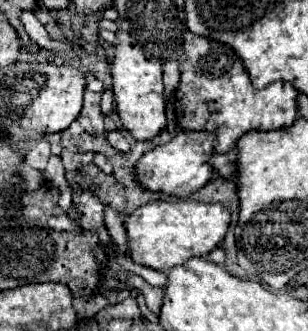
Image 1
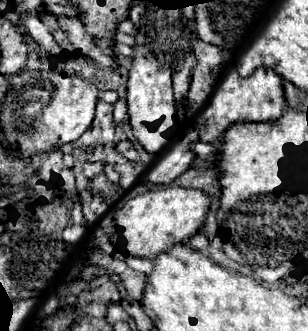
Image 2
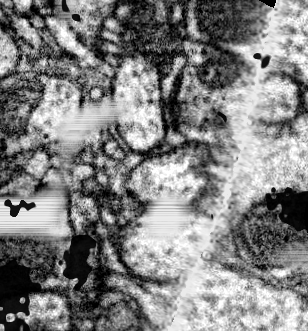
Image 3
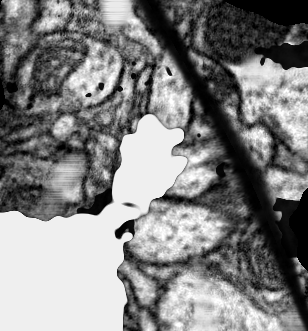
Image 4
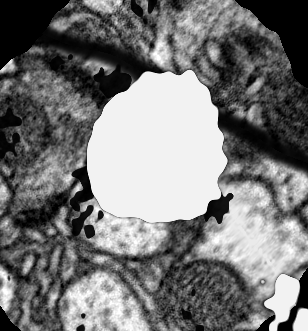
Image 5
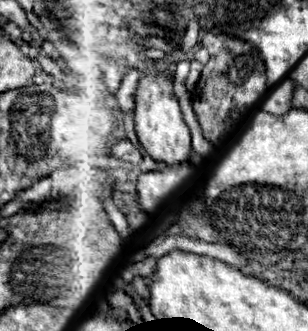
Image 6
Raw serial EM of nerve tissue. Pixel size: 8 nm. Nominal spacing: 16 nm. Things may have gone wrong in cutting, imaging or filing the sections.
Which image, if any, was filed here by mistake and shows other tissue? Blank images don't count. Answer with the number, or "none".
none

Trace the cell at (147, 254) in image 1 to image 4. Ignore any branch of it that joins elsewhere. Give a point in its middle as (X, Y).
(161, 230)

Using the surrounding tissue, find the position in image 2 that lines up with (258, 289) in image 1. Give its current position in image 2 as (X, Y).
(250, 282)

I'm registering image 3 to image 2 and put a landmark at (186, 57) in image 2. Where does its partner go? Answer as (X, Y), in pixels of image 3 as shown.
(174, 57)

